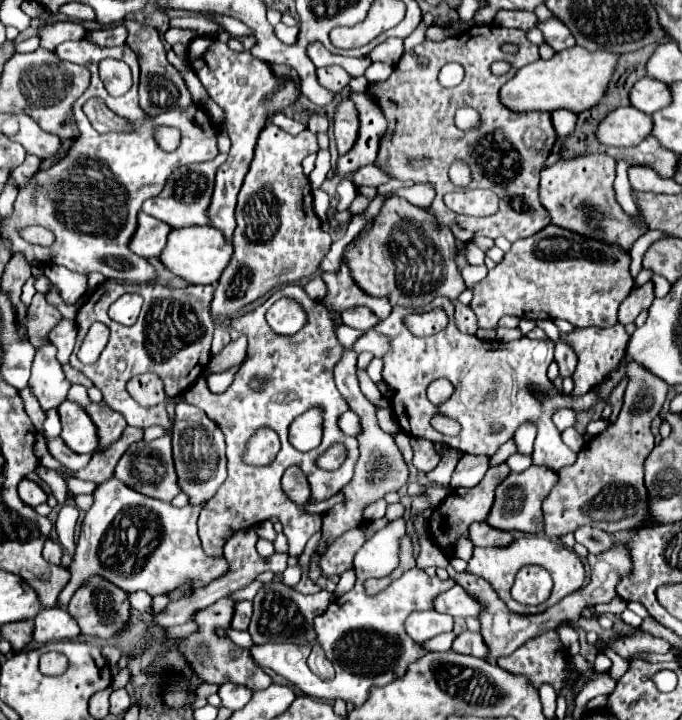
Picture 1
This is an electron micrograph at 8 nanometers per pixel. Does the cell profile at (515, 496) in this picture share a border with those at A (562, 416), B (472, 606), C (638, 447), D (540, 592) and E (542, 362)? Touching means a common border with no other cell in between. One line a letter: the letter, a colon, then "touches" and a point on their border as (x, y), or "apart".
A: apart
B: apart
C: touches (544, 499)
D: apart
E: touches (545, 467)

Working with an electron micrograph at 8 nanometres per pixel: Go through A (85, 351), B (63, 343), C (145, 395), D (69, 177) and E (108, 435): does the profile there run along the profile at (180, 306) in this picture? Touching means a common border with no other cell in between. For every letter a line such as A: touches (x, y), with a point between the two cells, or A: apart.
A: touches (83, 340)
B: touches (74, 342)
C: touches (163, 389)
D: touches (129, 282)
E: touches (119, 413)

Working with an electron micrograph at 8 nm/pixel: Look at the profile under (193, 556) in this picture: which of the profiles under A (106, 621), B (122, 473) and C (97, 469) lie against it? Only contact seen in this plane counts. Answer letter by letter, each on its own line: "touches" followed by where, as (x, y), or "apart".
A: touches (106, 580)
B: touches (140, 491)
C: touches (105, 481)

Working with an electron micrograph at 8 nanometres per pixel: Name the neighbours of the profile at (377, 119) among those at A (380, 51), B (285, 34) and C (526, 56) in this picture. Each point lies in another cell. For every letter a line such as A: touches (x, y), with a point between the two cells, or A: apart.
A: apart
B: apart
C: touches (386, 126)

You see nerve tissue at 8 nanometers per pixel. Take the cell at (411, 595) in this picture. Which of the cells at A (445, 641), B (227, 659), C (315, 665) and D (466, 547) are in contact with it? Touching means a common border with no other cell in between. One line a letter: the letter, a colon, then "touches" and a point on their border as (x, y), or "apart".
A: touches (423, 647)
B: touches (253, 660)
C: touches (326, 658)
D: apart

